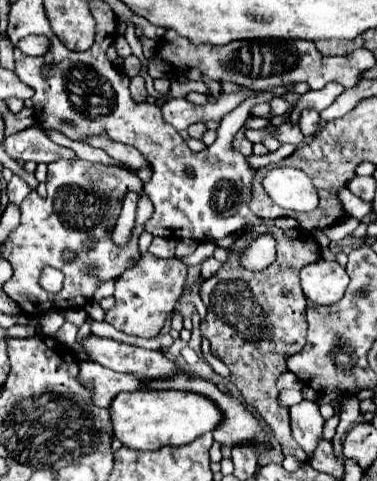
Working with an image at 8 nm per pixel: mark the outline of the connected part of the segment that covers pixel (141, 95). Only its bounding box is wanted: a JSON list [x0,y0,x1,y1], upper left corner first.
[131,76,147,102]

